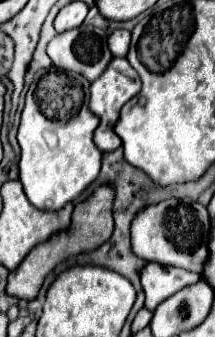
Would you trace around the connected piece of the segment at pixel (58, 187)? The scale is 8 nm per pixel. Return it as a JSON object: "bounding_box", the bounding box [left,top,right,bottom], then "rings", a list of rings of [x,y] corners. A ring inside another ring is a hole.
{"bounding_box":[17,68,101,208],"rings":[[[49,68],[39,70],[27,90],[17,134],[21,146],[19,180],[23,182],[25,194],[35,208],[63,208],[63,204],[77,198],[99,176],[101,152],[93,144],[93,132],[99,124],[99,118],[89,110],[87,88],[89,80],[85,80],[81,74]],[[45,130],[51,130],[59,136],[55,148],[49,148]]]}

